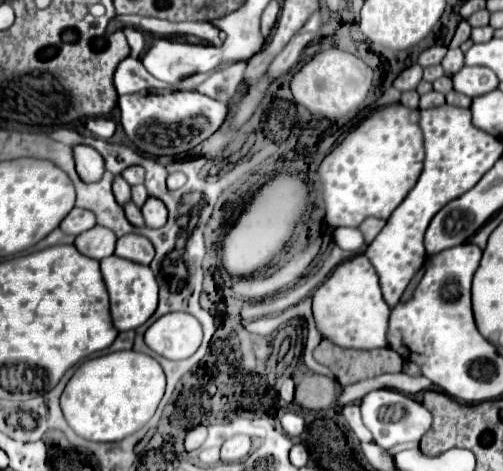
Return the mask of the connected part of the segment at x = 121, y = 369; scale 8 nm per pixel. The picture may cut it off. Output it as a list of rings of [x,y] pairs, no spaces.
[[[114,351],[84,361],[70,377],[60,397],[68,425],[88,441],[120,441],[136,433],[154,415],[164,395],[164,371],[160,363],[138,351]]]

